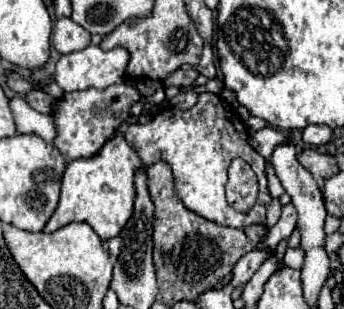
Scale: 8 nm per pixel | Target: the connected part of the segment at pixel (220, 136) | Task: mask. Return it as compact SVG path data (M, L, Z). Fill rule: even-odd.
M204 92L200 94L196 106L192 106L190 110L166 108L154 114L148 124L130 124L124 138L138 150L144 166L152 166L156 162L170 164L174 172L176 192L182 198L184 206L194 214L230 228L244 228L250 224L266 222L266 208L272 196L268 192L266 172L262 172L262 156L250 146L248 142L250 134L244 122L234 112L224 108L218 94ZM234 158L244 158L258 176L260 184L258 202L248 212L236 212L230 204L226 206L224 196L226 168Z

